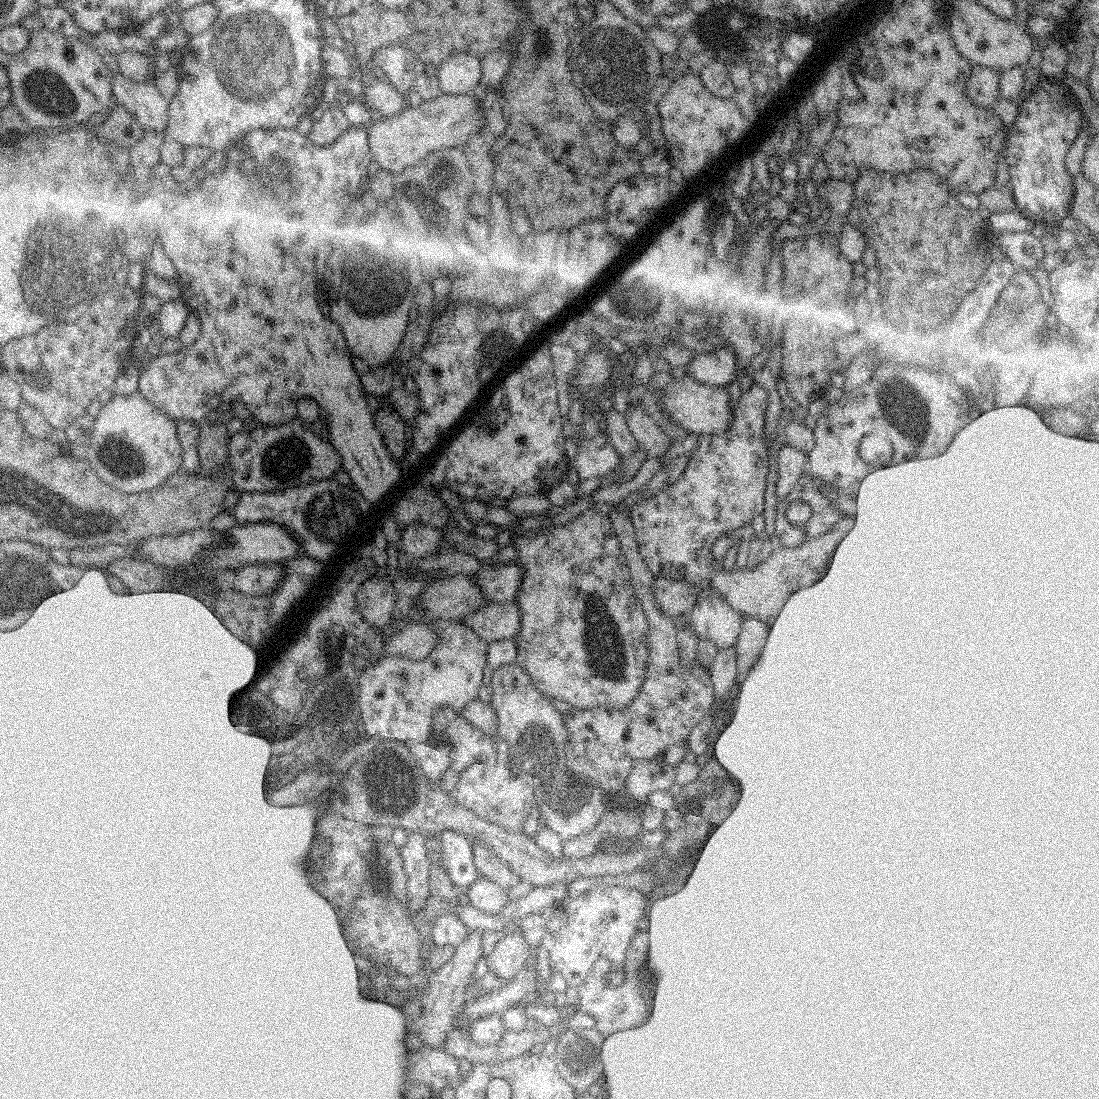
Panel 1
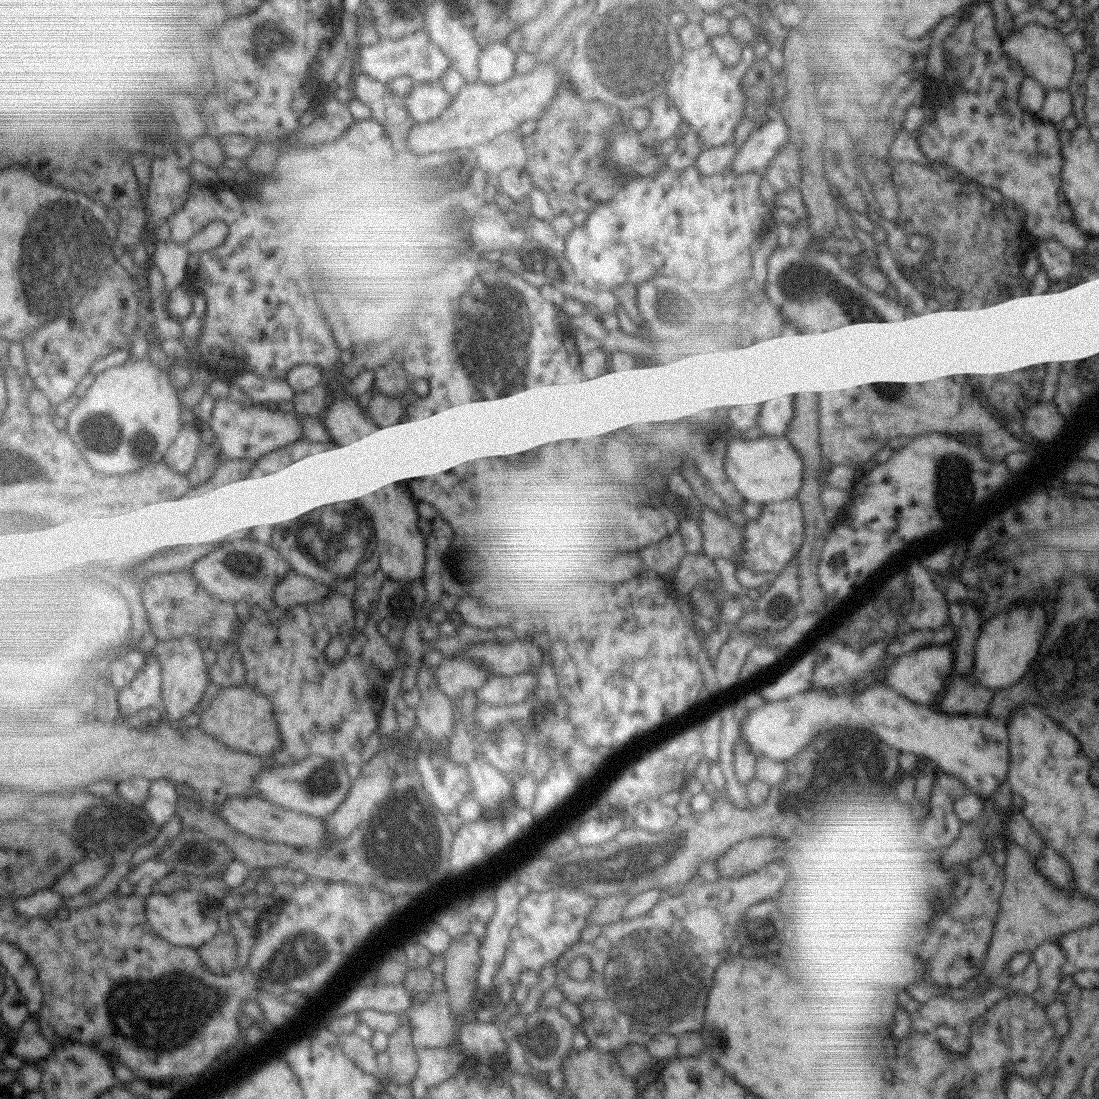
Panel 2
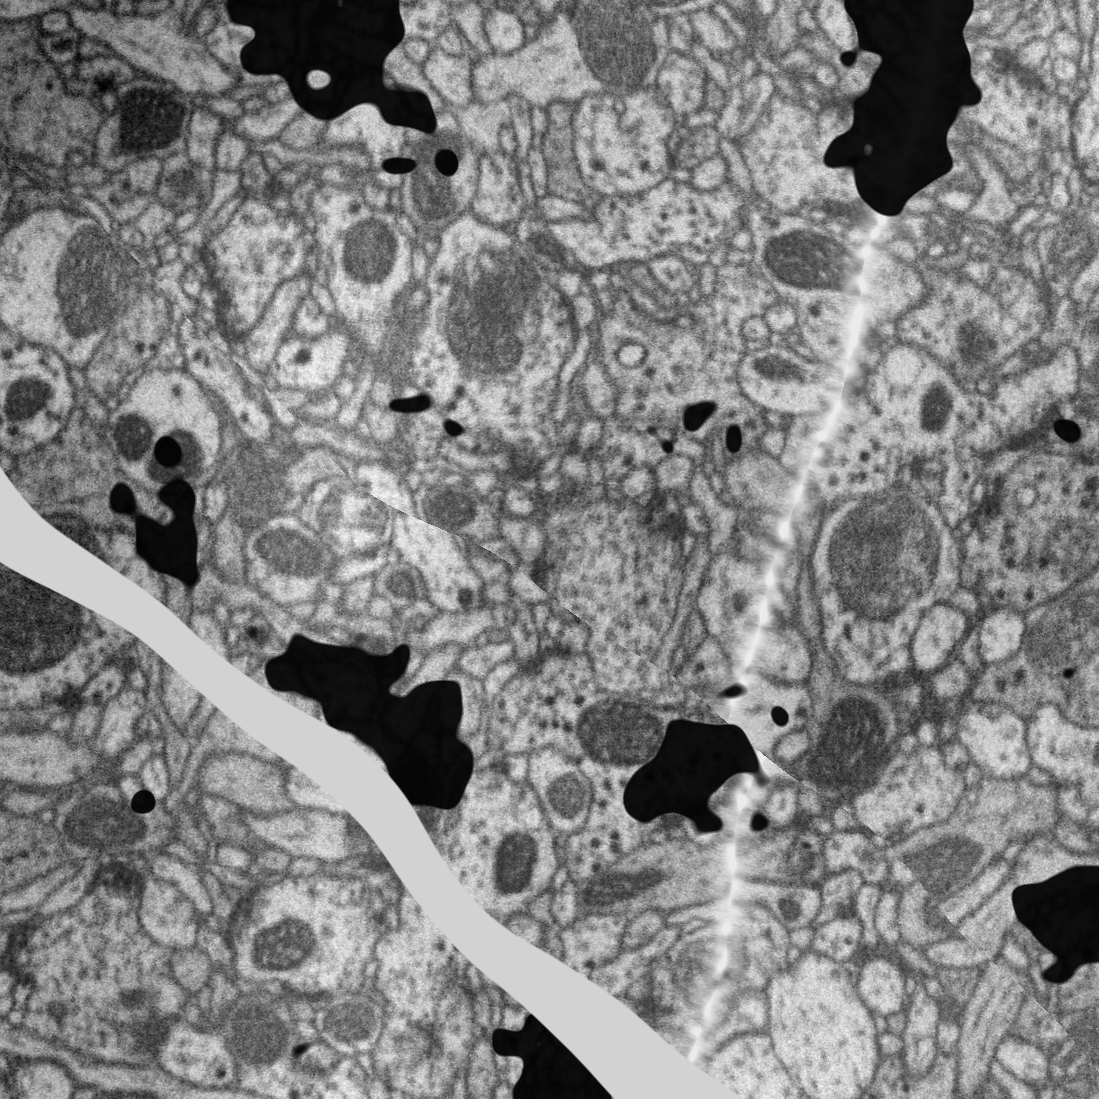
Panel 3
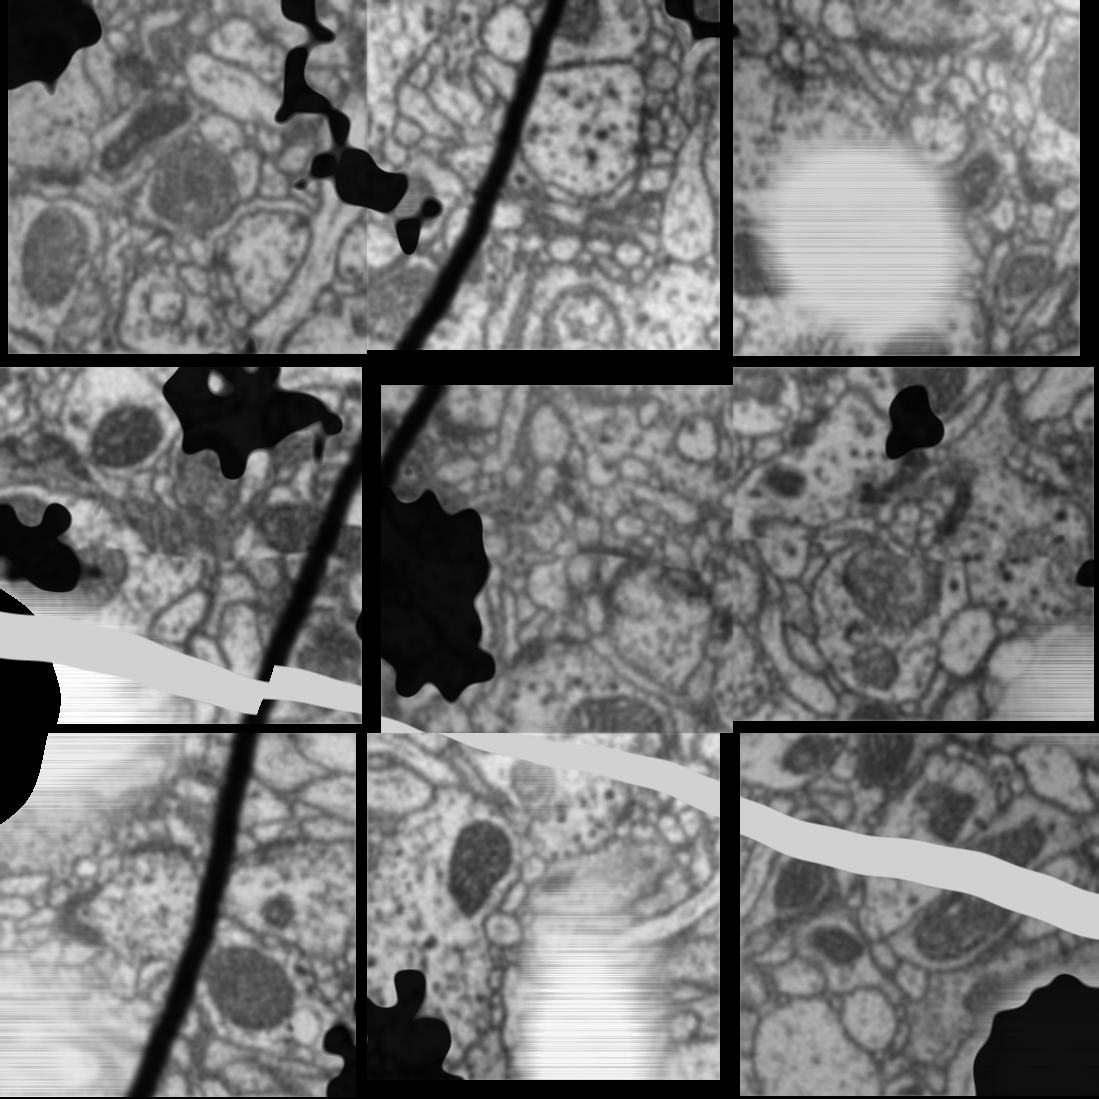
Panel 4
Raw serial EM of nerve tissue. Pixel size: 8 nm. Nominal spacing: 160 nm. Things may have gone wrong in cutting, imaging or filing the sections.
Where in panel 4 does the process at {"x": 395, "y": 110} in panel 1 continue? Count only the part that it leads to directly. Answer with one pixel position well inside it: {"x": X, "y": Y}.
{"x": 453, "y": 92}

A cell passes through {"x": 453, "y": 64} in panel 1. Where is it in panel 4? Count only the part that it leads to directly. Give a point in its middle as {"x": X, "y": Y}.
{"x": 509, "y": 36}

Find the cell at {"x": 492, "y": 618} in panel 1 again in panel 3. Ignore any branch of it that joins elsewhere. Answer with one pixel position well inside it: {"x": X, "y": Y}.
{"x": 477, "y": 662}

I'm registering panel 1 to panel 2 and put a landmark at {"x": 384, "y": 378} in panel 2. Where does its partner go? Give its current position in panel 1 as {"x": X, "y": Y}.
{"x": 391, "y": 405}

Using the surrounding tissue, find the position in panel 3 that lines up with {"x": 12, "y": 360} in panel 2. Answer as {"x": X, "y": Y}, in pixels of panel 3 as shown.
{"x": 56, "y": 364}

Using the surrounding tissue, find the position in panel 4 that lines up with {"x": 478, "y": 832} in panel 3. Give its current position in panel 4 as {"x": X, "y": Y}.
{"x": 442, "y": 814}

